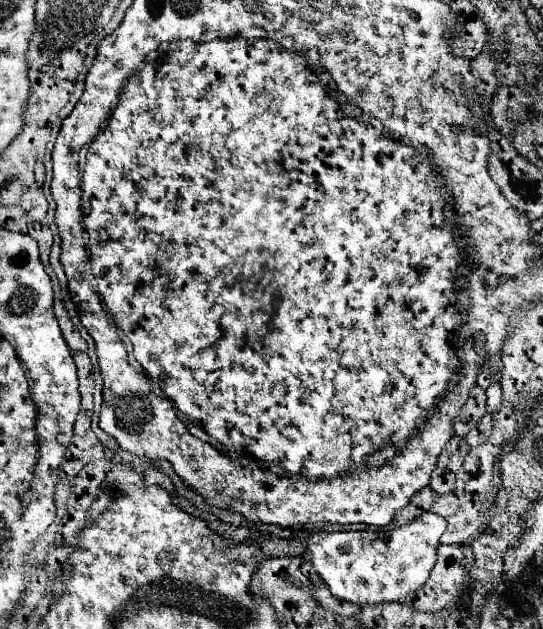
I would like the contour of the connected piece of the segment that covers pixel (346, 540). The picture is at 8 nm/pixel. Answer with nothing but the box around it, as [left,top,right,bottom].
[297,512,445,606]

